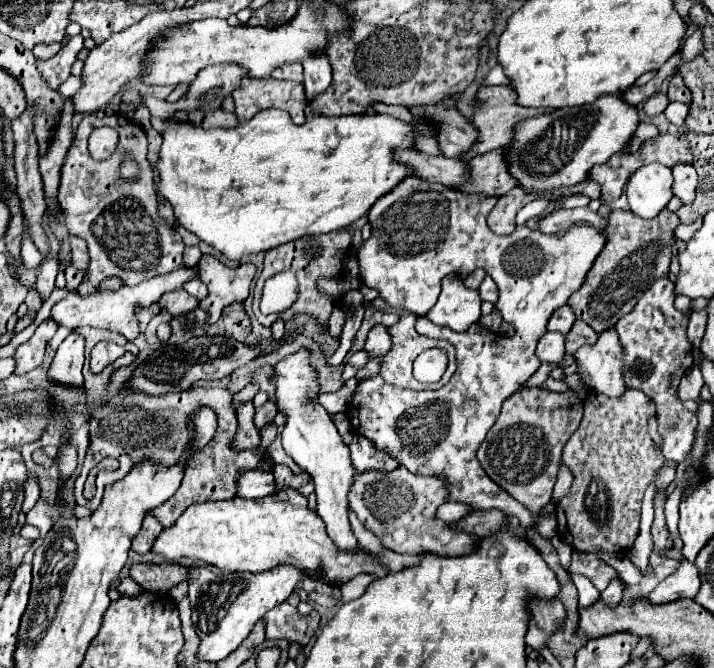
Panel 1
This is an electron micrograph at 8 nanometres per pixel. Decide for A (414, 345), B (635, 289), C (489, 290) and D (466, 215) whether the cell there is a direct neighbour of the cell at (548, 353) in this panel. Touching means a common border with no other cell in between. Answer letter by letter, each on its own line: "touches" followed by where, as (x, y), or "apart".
A: apart
B: apart
C: apart
D: touches (536, 348)

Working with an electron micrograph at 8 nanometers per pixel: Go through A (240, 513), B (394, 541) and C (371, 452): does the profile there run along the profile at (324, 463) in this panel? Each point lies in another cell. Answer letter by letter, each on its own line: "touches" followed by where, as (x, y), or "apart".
A: touches (330, 537)
B: touches (349, 490)
C: touches (350, 458)

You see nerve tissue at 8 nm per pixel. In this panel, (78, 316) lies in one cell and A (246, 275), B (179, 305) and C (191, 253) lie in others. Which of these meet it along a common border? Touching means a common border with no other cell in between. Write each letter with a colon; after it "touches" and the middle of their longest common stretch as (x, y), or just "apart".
A: touches (200, 270)
B: touches (168, 292)
C: touches (189, 268)

